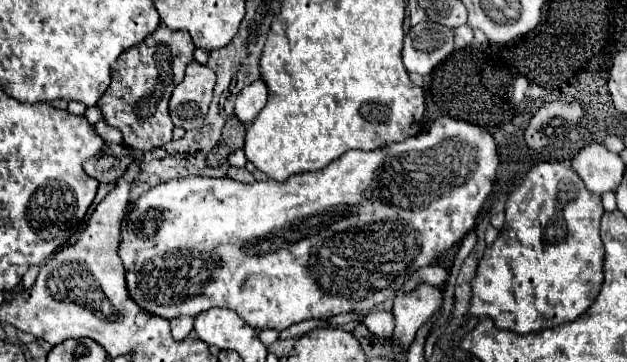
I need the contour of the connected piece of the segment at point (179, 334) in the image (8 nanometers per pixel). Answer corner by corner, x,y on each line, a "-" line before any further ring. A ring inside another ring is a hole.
178,316
178,318
170,320
170,324
172,324
172,336
174,336
174,340
184,340
192,332
194,318
192,316

